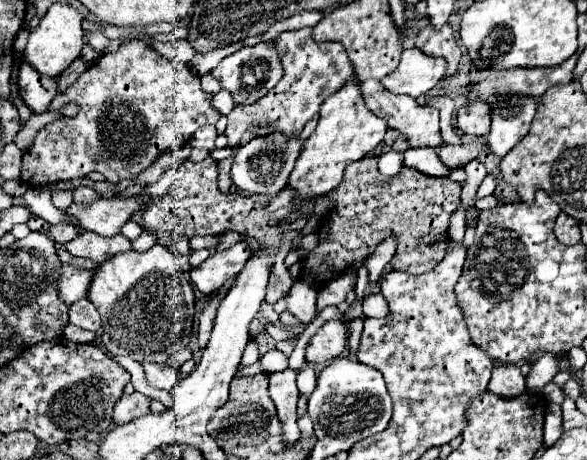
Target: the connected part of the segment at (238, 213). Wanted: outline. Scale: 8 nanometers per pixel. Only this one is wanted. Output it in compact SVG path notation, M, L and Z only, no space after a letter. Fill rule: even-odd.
M206 157L202 163L184 161L178 167L176 175L178 177L176 177L176 183L172 185L172 189L142 213L142 221L148 231L178 233L178 235L186 235L188 239L194 235L202 235L202 237L204 235L224 235L254 209L252 197L224 195L218 191L216 161L210 157Z

